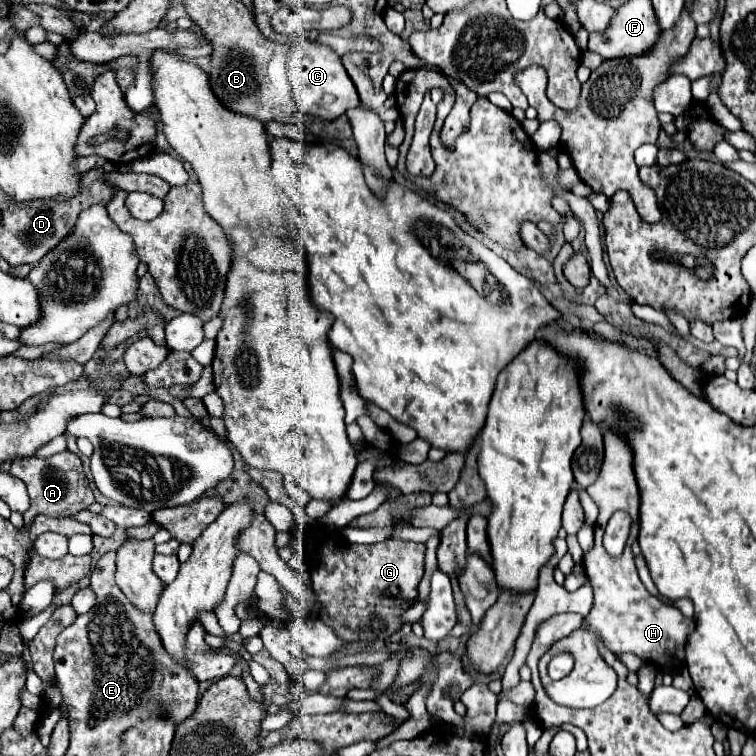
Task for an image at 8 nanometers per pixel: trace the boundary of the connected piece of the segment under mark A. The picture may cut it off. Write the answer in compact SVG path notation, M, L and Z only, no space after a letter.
M63 450L51 458L19 458L13 462L11 470L13 476L21 478L27 484L29 490L29 510L23 514L23 518L27 520L27 524L37 516L37 514L45 514L45 516L67 516L69 512L79 512L81 508L89 508L95 502L93 490L89 480L83 474L83 466L77 454Z

